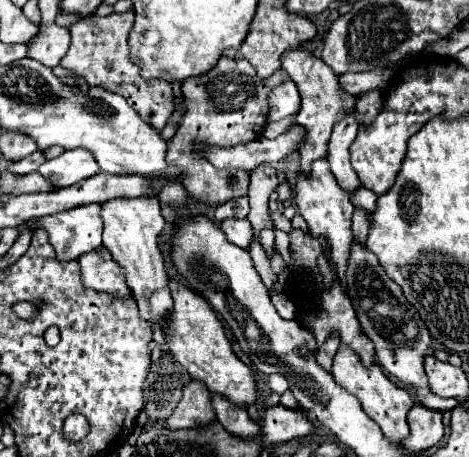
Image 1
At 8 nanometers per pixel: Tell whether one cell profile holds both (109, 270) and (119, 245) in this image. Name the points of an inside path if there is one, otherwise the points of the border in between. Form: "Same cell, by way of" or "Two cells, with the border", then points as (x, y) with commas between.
Two cells, with the border (103, 245), (110, 249), (113, 259), (124, 268), (125, 279), (131, 285), (132, 292), (134, 293), (133, 300)

